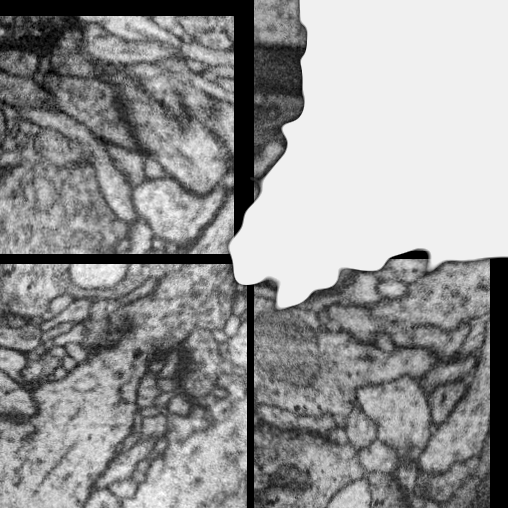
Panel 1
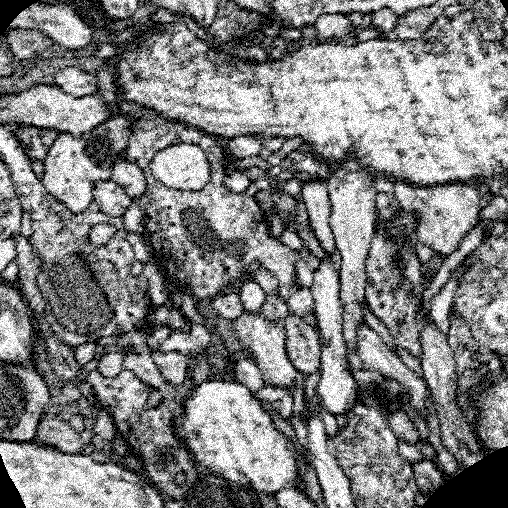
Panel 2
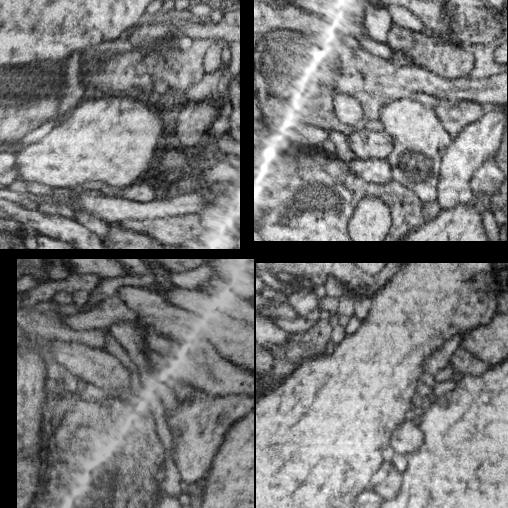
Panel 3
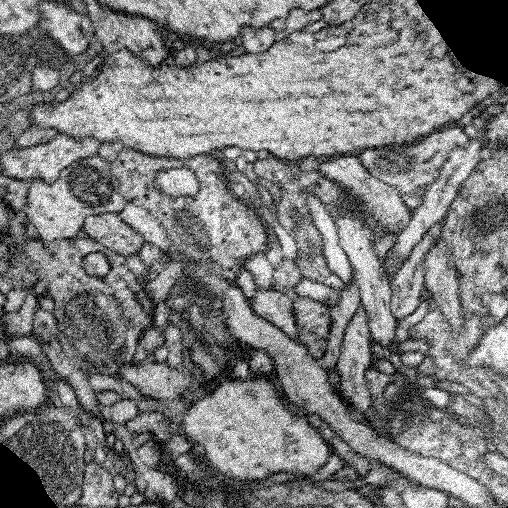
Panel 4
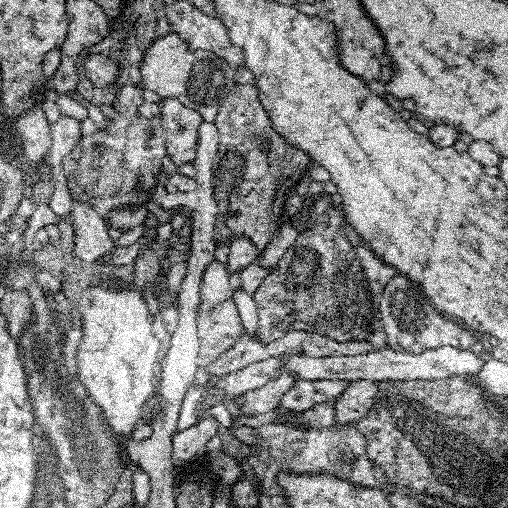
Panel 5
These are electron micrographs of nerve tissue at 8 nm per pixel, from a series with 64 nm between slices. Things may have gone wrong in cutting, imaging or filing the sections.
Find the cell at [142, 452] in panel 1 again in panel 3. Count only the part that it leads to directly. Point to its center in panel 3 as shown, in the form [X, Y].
[409, 437]

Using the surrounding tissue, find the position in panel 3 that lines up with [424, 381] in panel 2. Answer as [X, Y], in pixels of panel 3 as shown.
[69, 336]

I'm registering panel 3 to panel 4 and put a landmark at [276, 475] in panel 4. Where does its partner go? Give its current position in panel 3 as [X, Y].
[58, 129]

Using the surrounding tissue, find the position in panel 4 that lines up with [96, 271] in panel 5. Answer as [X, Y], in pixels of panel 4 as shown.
[167, 399]

